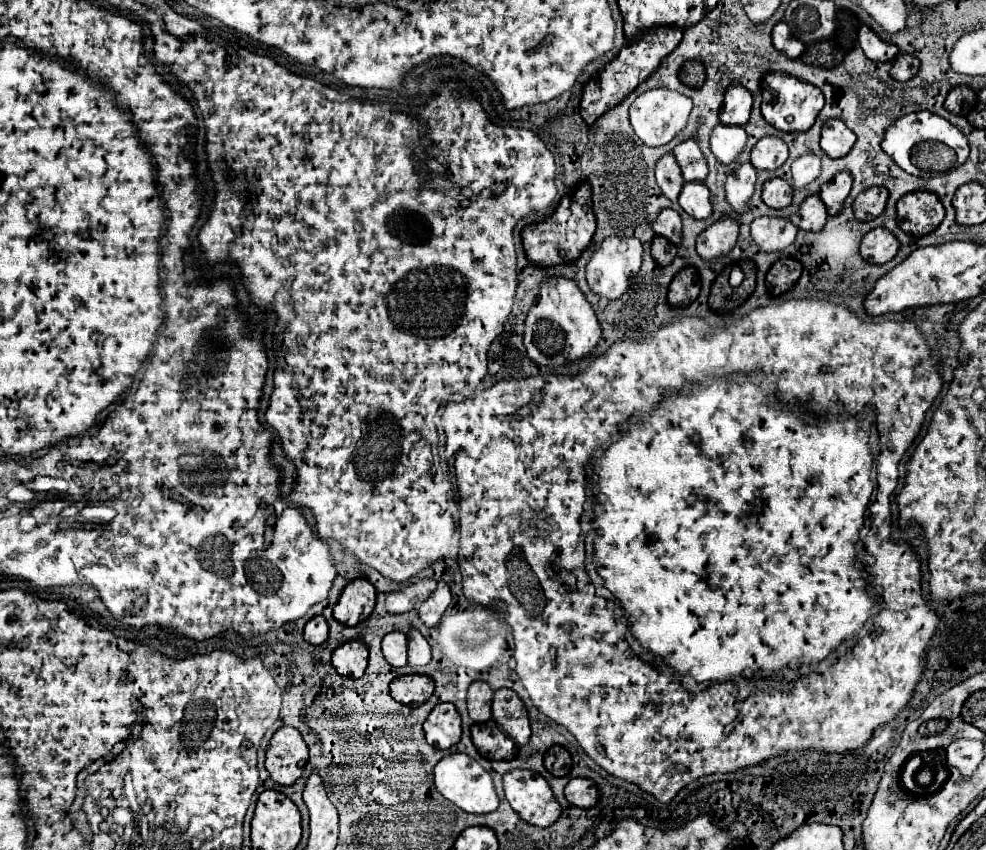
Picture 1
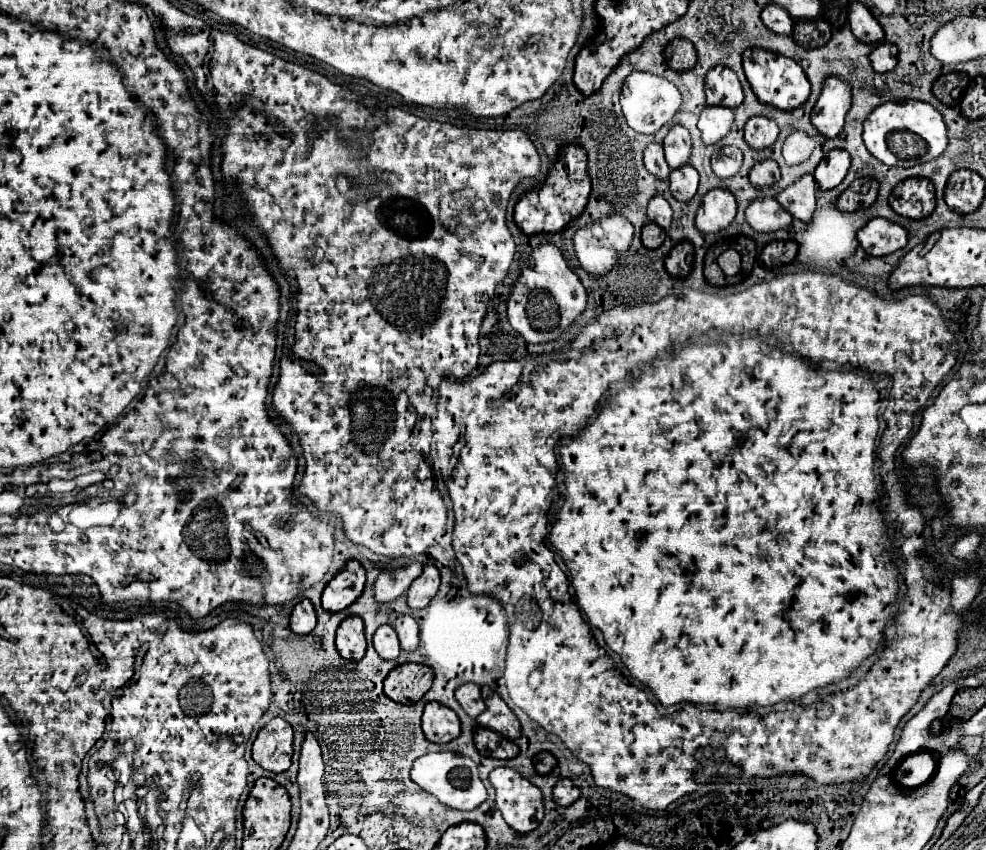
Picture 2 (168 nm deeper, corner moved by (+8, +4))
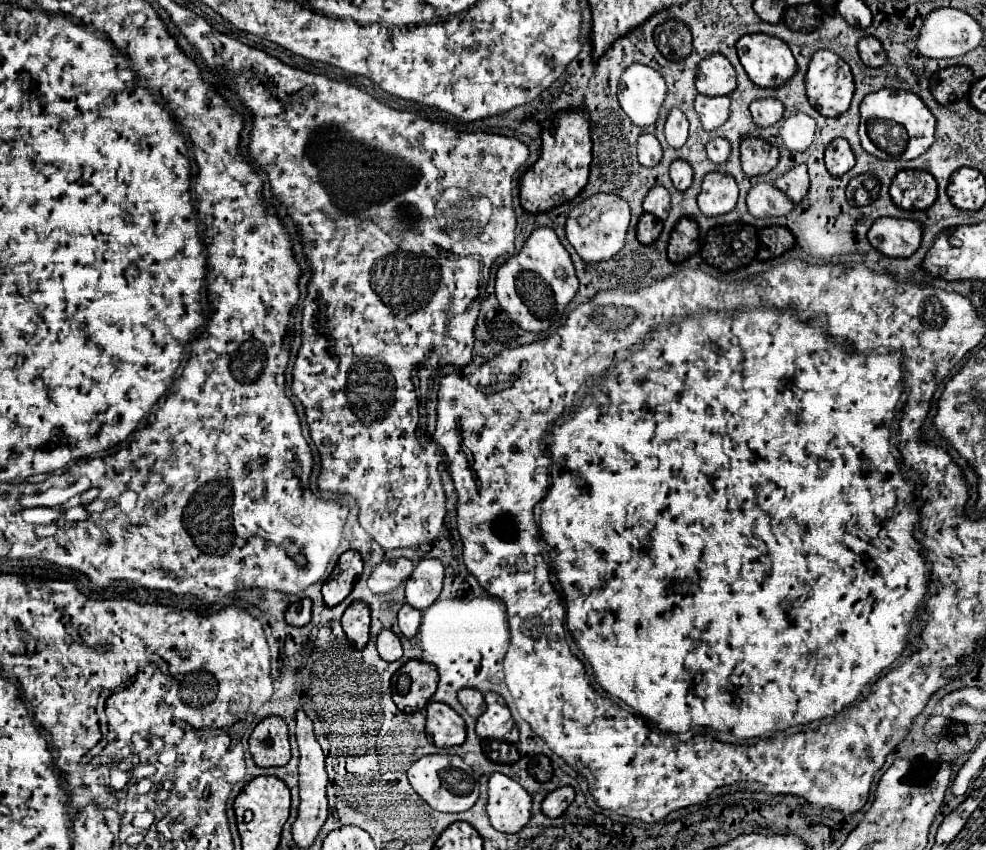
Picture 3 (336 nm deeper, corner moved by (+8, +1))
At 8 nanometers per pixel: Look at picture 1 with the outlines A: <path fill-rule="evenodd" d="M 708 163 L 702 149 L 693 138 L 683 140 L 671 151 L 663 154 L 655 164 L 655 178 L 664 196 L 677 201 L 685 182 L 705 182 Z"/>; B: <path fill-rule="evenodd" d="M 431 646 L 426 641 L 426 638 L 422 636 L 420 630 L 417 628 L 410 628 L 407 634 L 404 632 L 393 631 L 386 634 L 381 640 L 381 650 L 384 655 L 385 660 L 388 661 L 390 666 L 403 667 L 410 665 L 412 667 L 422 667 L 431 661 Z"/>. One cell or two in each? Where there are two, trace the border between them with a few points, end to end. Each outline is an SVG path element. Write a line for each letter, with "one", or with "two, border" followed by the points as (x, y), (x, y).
A: two, border (671, 152), (675, 157), (681, 177), (685, 181)
B: two, border (407, 634), (406, 649), (407, 664)

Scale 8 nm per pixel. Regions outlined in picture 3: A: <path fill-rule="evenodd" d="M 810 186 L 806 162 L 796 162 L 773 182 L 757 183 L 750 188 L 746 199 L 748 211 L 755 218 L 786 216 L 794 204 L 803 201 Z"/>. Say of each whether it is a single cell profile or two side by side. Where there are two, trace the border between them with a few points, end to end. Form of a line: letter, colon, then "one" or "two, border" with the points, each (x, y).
A: two, border (773, 181), (784, 193), (795, 203)

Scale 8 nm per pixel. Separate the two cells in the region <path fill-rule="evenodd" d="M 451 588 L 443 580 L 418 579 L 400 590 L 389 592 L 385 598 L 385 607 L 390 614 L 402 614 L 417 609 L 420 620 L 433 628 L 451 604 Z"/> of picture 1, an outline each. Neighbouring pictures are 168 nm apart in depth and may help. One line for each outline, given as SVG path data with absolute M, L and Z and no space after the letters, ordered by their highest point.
M433 578L418 579L411 584L389 592L385 598L385 607L390 614L402 614L419 608L420 604L432 594L437 587Z
M443 580L437 581L436 590L417 608L420 620L429 628L433 628L440 622L446 608L451 604L451 588Z

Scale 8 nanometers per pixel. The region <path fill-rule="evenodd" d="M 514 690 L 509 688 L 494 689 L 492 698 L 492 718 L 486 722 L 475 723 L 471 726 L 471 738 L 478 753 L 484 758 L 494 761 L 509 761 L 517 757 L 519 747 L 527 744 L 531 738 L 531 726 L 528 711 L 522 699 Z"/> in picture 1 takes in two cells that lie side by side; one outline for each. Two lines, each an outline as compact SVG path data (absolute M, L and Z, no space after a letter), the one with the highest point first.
M509 688L494 689L491 707L492 718L496 724L522 747L531 738L531 726L528 711L518 696Z
M495 720L475 723L471 726L471 738L478 753L494 761L509 761L517 757L519 744L508 737Z

